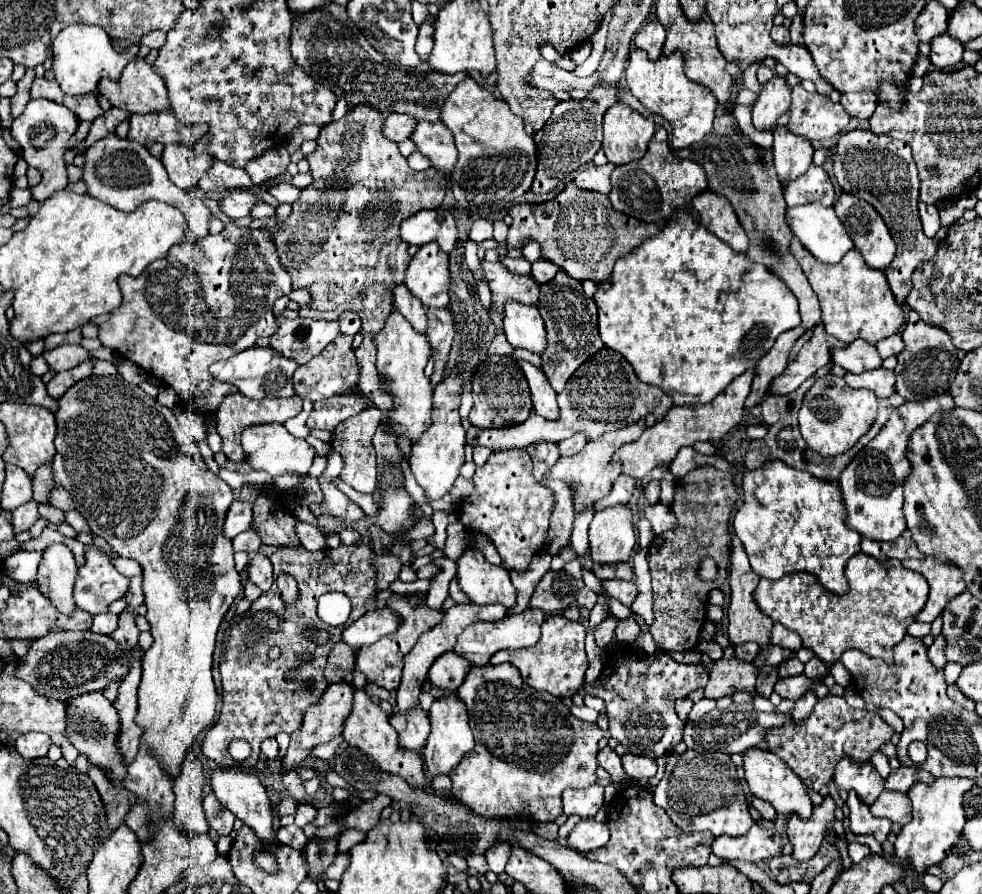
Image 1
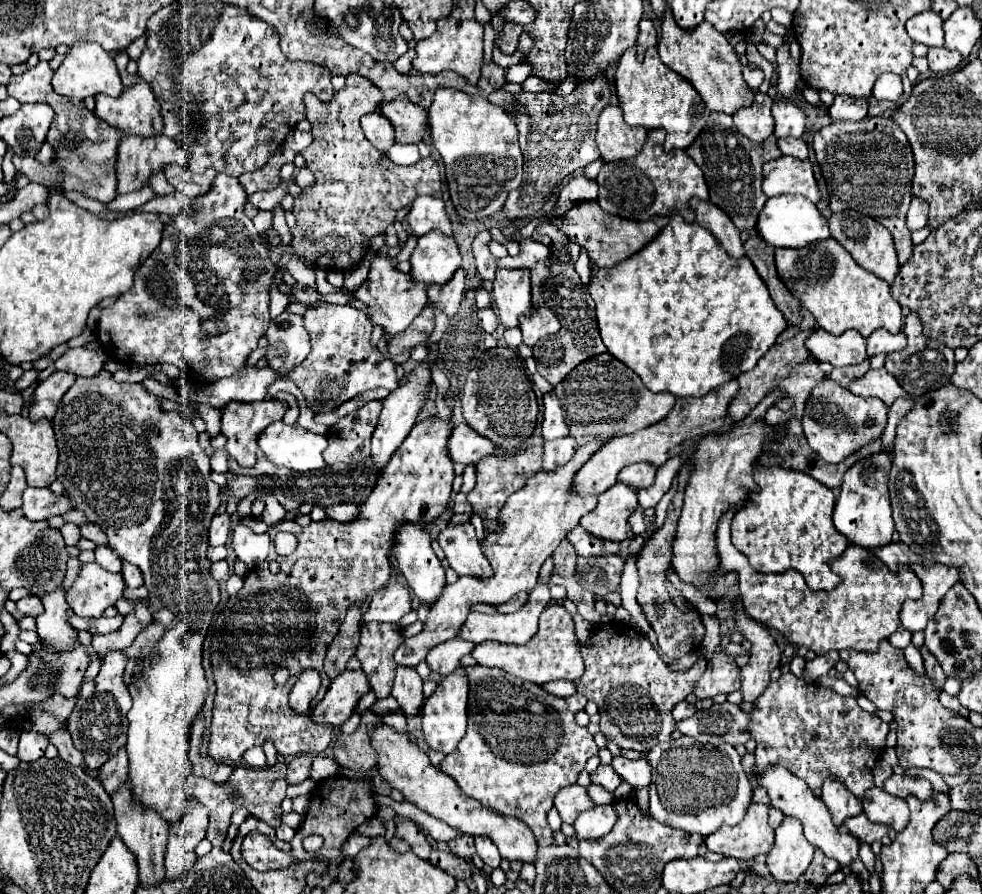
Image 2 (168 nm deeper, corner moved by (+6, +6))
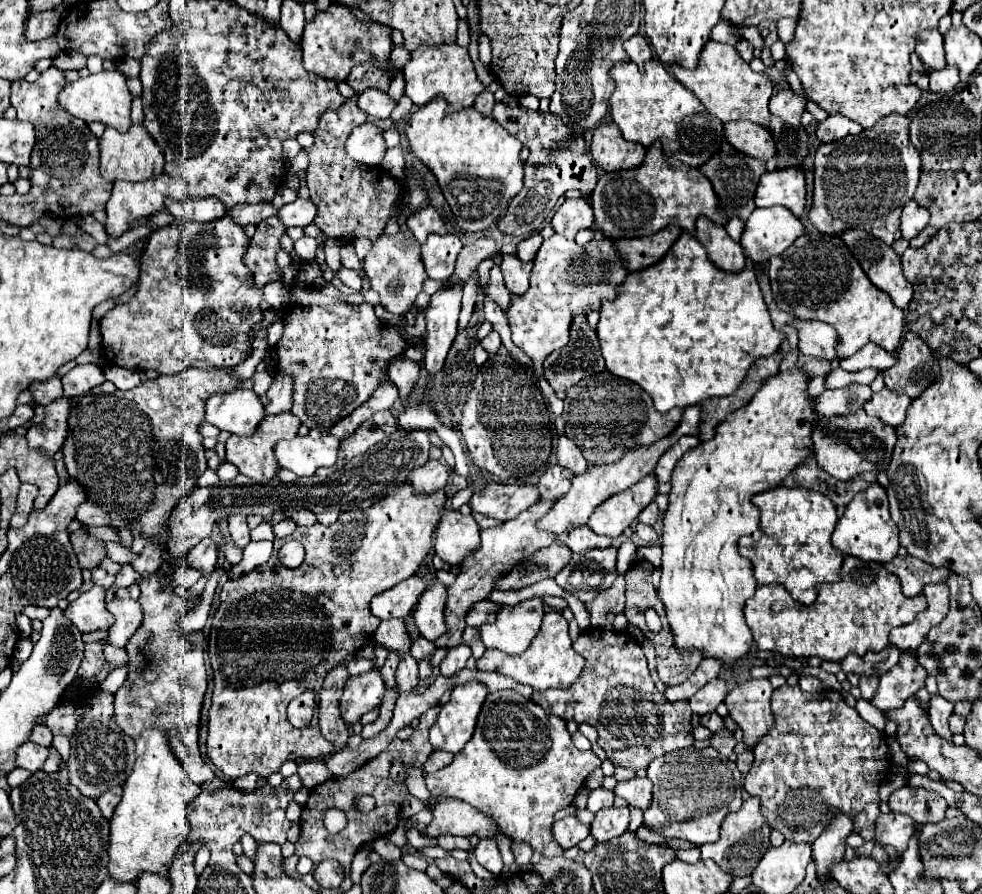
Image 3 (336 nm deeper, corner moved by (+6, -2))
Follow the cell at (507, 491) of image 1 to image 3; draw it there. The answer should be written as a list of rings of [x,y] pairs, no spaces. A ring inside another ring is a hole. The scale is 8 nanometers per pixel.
[[[489,483],[487,487],[483,487],[471,497],[469,507],[471,511],[483,513],[485,517],[507,521],[519,515],[521,511],[525,511],[537,499],[539,499],[539,491],[533,485]]]

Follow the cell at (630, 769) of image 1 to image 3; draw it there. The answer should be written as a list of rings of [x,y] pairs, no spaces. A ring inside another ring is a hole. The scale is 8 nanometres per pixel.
[[[633,777],[629,781],[619,781],[617,797],[623,797],[629,805],[645,809],[651,803],[651,781],[647,777]]]

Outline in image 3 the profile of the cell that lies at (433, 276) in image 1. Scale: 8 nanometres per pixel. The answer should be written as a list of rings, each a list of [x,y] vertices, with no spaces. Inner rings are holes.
[[[429,235],[421,245],[421,261],[427,275],[437,281],[447,281],[453,275],[461,247],[463,245],[457,235]]]

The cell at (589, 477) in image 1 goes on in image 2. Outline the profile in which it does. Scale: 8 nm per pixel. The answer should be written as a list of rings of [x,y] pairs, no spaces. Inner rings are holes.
[[[593,439],[587,445],[579,447],[573,459],[557,469],[557,471],[539,471],[537,475],[527,479],[527,485],[513,493],[505,507],[501,509],[501,527],[497,531],[487,531],[481,541],[481,547],[485,551],[485,557],[489,559],[493,567],[493,579],[473,579],[473,577],[459,577],[453,585],[447,585],[439,601],[431,607],[423,631],[411,639],[405,639],[399,649],[395,651],[395,663],[399,665],[417,665],[421,659],[427,657],[427,653],[453,637],[457,637],[457,631],[461,631],[461,623],[465,623],[465,617],[469,615],[469,609],[477,603],[505,603],[519,591],[531,591],[537,585],[539,567],[551,553],[557,549],[561,539],[567,537],[567,533],[579,525],[579,519],[595,509],[597,497],[581,497],[569,493],[573,475],[585,465],[585,461],[607,441]]]

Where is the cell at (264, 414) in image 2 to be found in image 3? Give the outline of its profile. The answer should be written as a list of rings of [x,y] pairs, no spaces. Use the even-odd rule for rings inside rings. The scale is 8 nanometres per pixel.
[[[289,411],[277,413],[277,415],[267,415],[257,425],[253,435],[249,435],[249,437],[231,435],[227,439],[227,461],[233,463],[241,475],[247,475],[255,483],[267,483],[269,479],[275,477],[275,469],[277,469],[277,461],[273,459],[273,443],[277,443],[277,439],[291,439],[297,433],[299,425],[301,425],[301,421]]]

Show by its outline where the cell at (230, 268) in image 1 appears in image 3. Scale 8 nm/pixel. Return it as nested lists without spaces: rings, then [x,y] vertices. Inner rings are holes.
[[[229,215],[213,219],[209,223],[179,221],[173,219],[167,227],[157,229],[143,251],[139,289],[125,305],[113,307],[101,321],[103,351],[109,363],[133,371],[155,369],[165,375],[175,375],[195,359],[207,359],[219,367],[233,367],[243,363],[253,347],[249,331],[261,323],[263,311],[259,307],[263,291],[253,285],[253,273],[243,263],[243,255],[249,247],[245,229]]]

